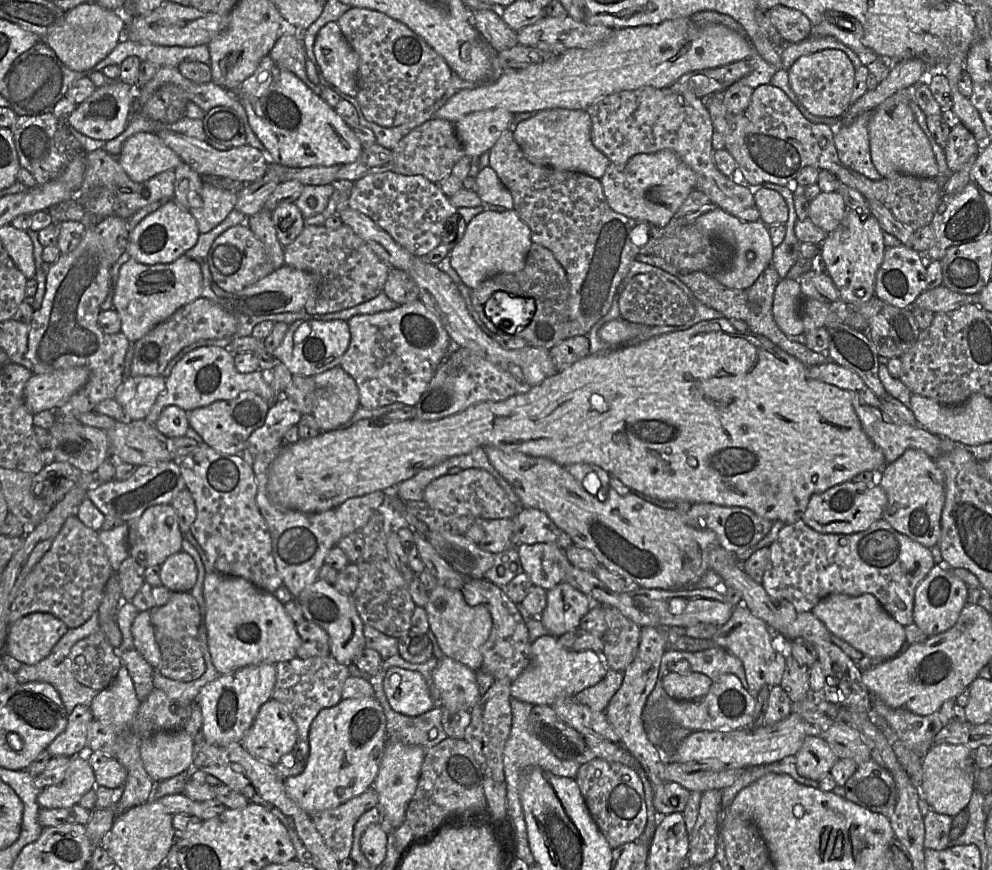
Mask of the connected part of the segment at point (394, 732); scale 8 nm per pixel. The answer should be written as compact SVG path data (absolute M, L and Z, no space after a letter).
M381 669L366 681L373 687L375 698L382 706L386 718L386 742L398 741L429 750L447 738L441 723L440 707L434 706L431 710L414 717L395 712L383 690L384 675L385 672Z

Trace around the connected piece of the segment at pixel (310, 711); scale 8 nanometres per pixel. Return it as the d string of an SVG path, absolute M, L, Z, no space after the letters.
M331 655L307 659L295 657L275 666L276 682L271 698L286 708L297 726L295 747L275 765L277 773L286 779L300 775L304 771L309 756L310 726L321 710L333 707L343 699L343 686L351 675L348 667L339 664Z

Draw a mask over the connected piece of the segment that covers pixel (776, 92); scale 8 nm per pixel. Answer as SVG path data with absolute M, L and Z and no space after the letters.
M771 84L754 89L747 109L739 115L729 113L721 95L705 100L714 131L725 141L727 150L737 163L738 179L755 189L763 183L792 186L801 170L811 166L827 170L858 190L868 201L885 201L888 195L886 179L871 180L842 164L834 144L835 128L824 123L812 123L799 111L780 88Z

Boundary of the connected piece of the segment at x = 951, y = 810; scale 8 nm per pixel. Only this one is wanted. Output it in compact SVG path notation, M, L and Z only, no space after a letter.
M934 744L921 759L923 774L920 794L930 808L939 814L954 817L966 810L975 789L976 767L973 752L964 745Z

